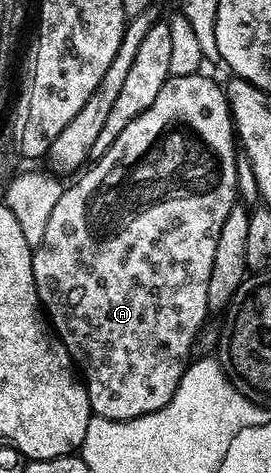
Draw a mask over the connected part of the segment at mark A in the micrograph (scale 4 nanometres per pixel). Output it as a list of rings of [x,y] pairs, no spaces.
[[[202,72],[172,76],[161,87],[157,99],[153,99],[150,107],[145,107],[137,119],[113,139],[113,147],[101,155],[99,161],[84,168],[72,185],[64,188],[61,199],[57,199],[57,207],[53,207],[53,215],[49,215],[49,223],[45,226],[45,239],[34,246],[31,254],[33,263],[33,279],[37,287],[39,304],[46,320],[71,352],[81,374],[89,395],[91,412],[96,417],[113,419],[114,421],[131,421],[141,415],[149,415],[169,399],[177,391],[177,383],[186,372],[192,360],[191,348],[196,348],[199,332],[205,328],[206,317],[209,317],[207,296],[209,295],[209,274],[213,271],[213,254],[217,248],[217,235],[221,235],[221,226],[229,216],[229,211],[237,203],[238,177],[235,166],[237,152],[237,134],[231,120],[231,108],[227,105],[227,94],[222,84],[218,85],[211,77],[203,77]]]

